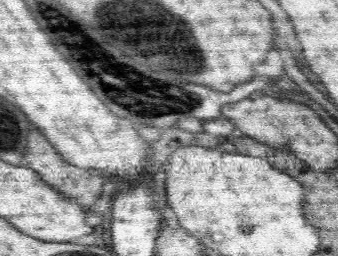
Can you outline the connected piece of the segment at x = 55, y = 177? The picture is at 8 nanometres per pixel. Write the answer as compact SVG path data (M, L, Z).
M35 127L31 129L29 143L27 143L27 149L25 155L23 155L22 164L37 172L51 188L55 188L57 192L61 192L65 198L75 200L85 211L89 211L90 208L93 207L97 197L99 197L99 193L103 191L105 179L103 179L103 175L101 175L99 171L89 168L80 168L67 163L59 156L59 152L55 150L55 146L53 146L49 140L45 139Z

